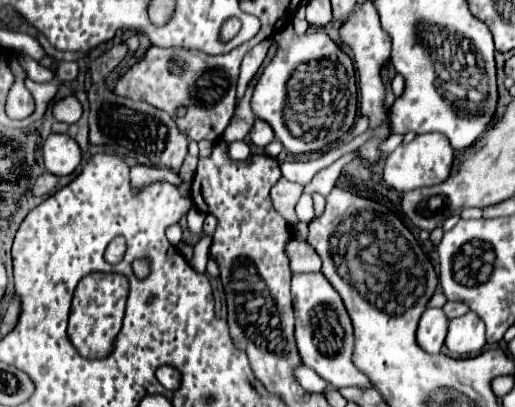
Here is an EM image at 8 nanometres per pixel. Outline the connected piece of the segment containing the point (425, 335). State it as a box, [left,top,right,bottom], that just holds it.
[417,308,449,354]

